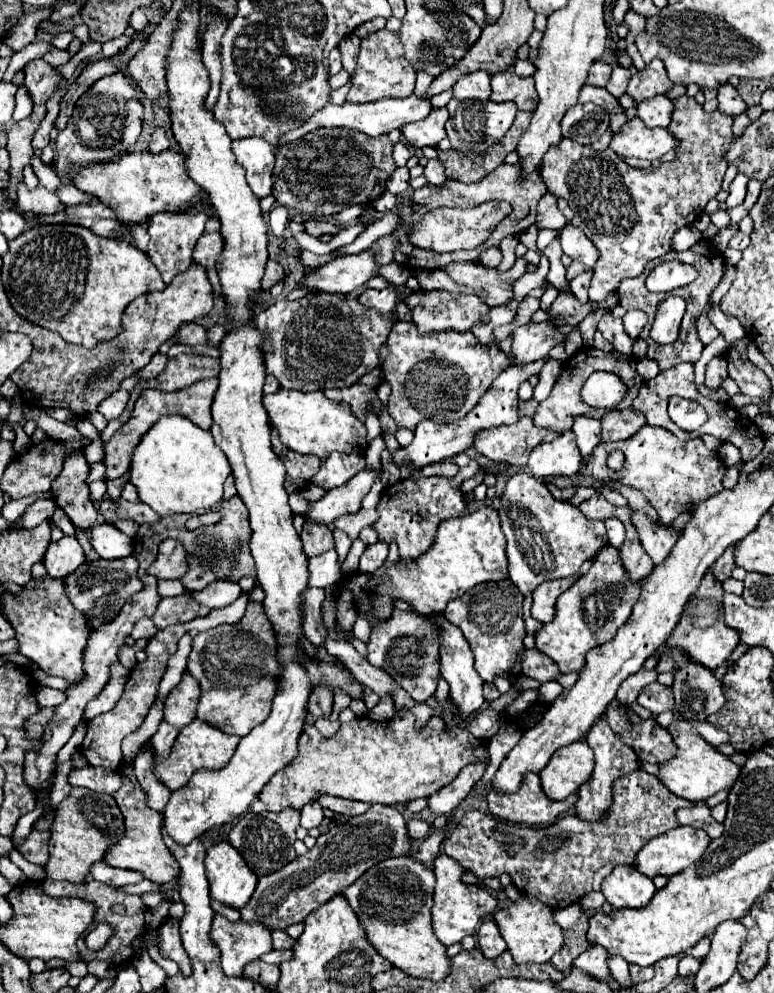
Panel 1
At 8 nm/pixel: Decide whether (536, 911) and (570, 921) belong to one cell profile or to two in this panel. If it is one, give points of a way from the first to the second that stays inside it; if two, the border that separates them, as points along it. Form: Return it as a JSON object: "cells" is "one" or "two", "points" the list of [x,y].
{"cells":"two","points":[[550,963],[552,956],[562,949],[564,943],[564,933],[554,918],[554,910]]}

